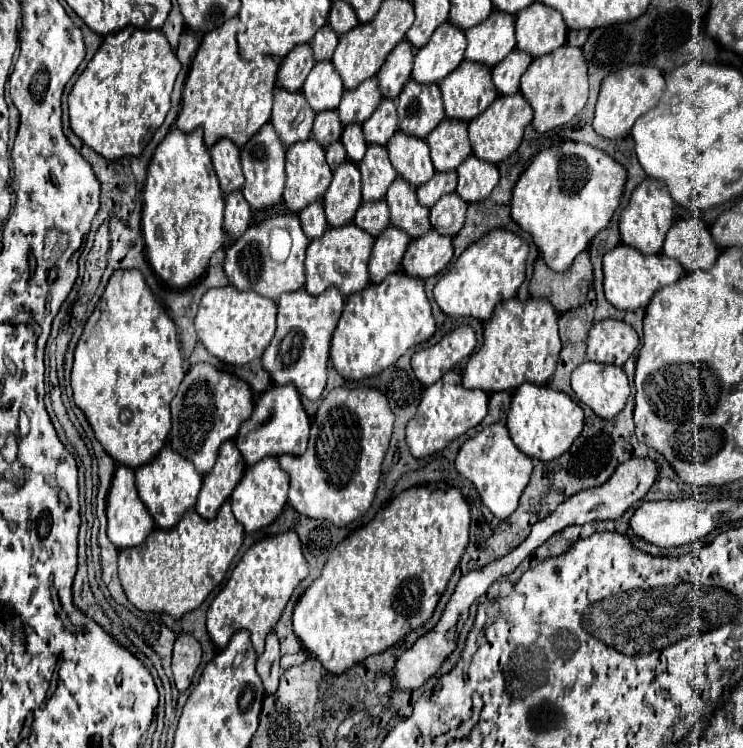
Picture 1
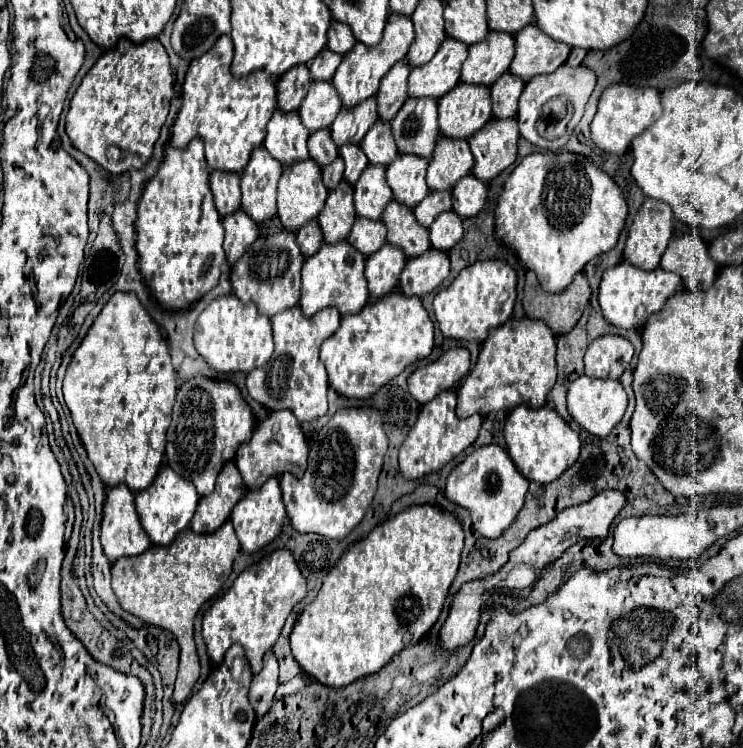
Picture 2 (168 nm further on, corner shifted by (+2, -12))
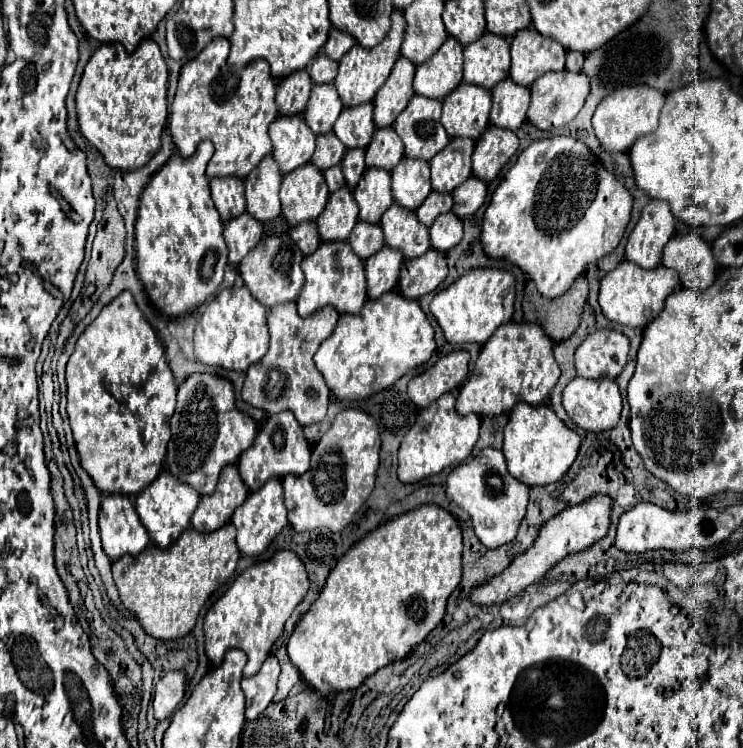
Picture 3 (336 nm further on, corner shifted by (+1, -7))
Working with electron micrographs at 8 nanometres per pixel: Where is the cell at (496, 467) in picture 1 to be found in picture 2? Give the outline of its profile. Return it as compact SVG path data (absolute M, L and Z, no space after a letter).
M497 444L475 448L449 476L445 486L445 496L465 508L471 516L475 530L485 538L499 538L519 514L525 494L529 488L529 480L519 474L509 454Z

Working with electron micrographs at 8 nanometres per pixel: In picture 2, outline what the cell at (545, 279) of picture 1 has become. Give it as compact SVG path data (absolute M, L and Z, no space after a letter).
M527 272L525 276L525 296L523 308L525 314L533 320L543 320L553 334L561 336L575 328L579 316L589 304L591 288L585 274L577 274L571 286L561 294L547 294L541 290L535 272Z

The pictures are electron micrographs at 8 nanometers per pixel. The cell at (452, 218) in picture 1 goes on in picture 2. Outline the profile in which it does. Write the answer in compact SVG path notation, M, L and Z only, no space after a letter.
M449 210L443 212L435 218L435 222L429 226L429 238L431 238L431 246L439 248L443 252L449 252L463 236L463 226L461 226L461 218Z

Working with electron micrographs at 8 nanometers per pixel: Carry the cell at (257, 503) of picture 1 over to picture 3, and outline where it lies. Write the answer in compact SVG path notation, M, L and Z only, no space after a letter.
M272 477L272 479L268 479L268 483L264 483L264 487L260 491L250 493L248 499L240 507L236 507L236 511L232 515L232 525L238 531L236 543L238 543L240 551L244 555L250 555L250 557L260 555L270 545L270 541L288 525L280 479L278 477Z

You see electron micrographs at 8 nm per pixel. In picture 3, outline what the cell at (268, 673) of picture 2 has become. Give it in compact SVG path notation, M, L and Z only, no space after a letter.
M274 655L266 659L266 663L260 667L260 671L252 677L242 679L242 691L246 695L246 719L258 719L264 709L272 703L276 695L276 683L280 675L280 665Z

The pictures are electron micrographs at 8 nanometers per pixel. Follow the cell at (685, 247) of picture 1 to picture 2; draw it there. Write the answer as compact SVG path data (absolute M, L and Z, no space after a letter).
M697 236L673 238L661 258L661 268L679 274L689 290L711 288L719 272L719 266L707 254L705 242Z

